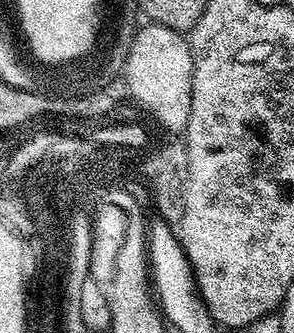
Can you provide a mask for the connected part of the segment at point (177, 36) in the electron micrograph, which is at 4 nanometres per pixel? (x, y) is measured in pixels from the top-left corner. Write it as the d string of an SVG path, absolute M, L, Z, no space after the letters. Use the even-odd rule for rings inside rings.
M146 23L135 32L137 45L130 57L130 83L134 93L145 98L155 113L168 125L177 128L186 121L187 109L192 99L192 55L190 42L181 33L163 25Z

